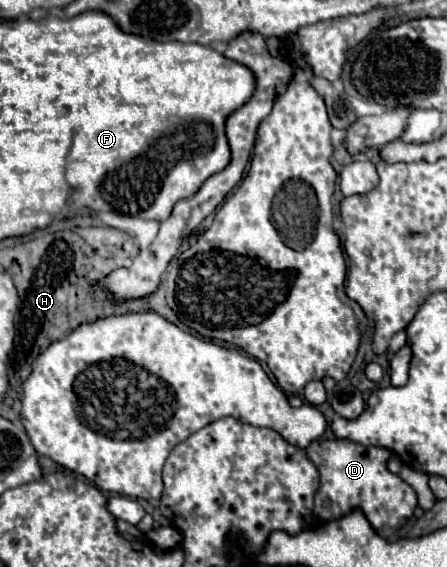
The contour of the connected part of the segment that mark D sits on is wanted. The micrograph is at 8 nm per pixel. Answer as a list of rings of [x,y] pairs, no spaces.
[[[346,439],[314,441],[306,447],[306,455],[320,471],[320,491],[316,493],[314,515],[320,521],[338,519],[360,507],[366,513],[370,525],[384,537],[402,527],[402,523],[414,513],[418,505],[416,491],[398,475],[386,469],[390,451],[384,447],[364,447]]]

